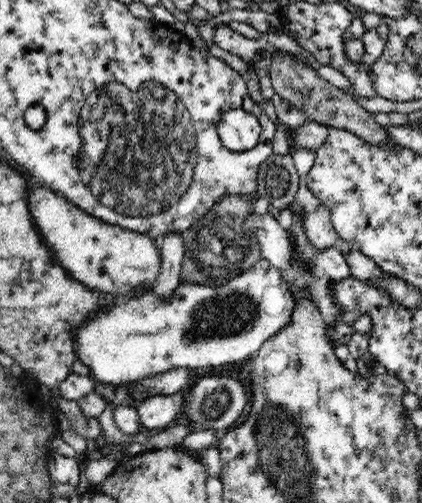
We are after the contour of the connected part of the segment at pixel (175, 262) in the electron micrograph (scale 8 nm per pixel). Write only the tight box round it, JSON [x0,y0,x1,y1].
[153,233,185,300]

